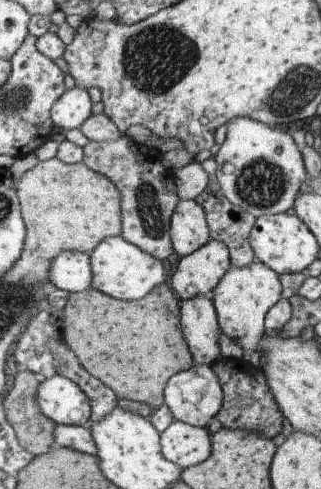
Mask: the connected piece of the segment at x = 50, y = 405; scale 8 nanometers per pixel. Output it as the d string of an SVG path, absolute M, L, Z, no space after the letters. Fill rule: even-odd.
M58 373L40 378L36 397L42 413L56 424L89 425L89 399L71 379Z

